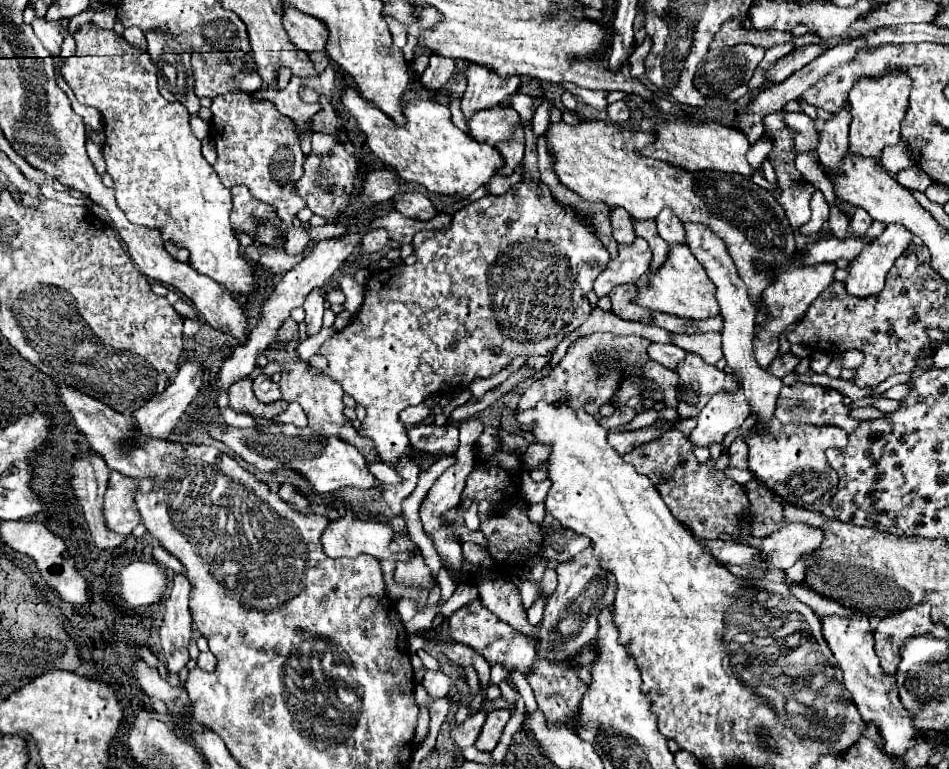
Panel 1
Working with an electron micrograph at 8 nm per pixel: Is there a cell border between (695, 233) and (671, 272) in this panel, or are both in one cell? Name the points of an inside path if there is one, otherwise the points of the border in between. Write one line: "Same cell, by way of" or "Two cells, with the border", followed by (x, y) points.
Two cells, with the border (684, 244), (690, 248), (694, 257), (704, 266), (704, 271), (715, 285), (715, 296), (720, 306), (720, 316)

